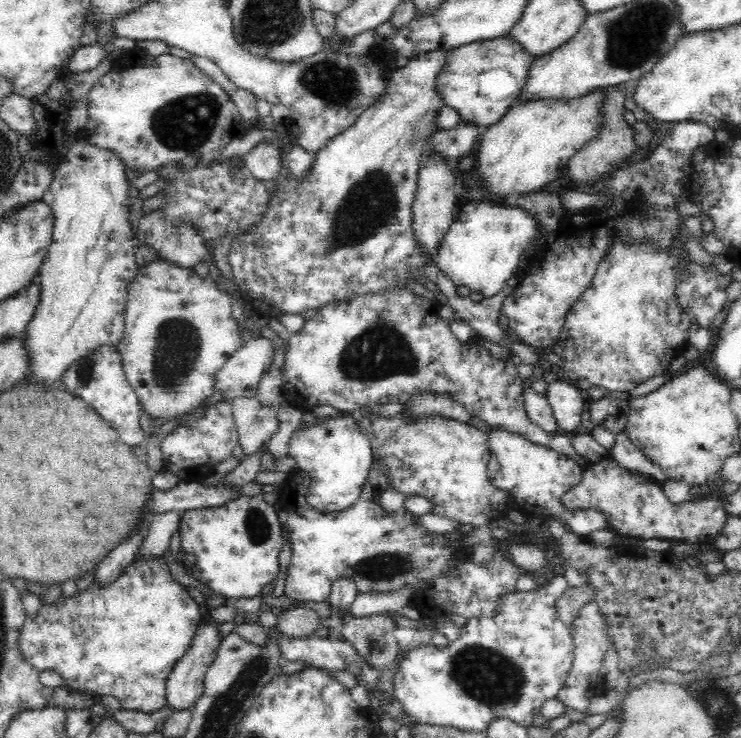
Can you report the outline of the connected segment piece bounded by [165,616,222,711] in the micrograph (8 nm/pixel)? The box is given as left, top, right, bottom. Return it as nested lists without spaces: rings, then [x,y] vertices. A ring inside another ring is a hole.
[[[210,617],[203,618],[196,637],[192,640],[192,646],[182,657],[182,660],[174,666],[174,672],[168,676],[166,681],[166,708],[170,710],[190,709],[203,694],[205,672],[216,656],[222,638],[219,636],[218,625],[210,621]]]

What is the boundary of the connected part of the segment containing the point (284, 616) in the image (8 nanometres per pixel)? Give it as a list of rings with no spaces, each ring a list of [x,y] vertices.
[[[300,605],[290,606],[282,611],[278,616],[276,626],[287,636],[314,636],[320,624],[320,616],[316,611]]]

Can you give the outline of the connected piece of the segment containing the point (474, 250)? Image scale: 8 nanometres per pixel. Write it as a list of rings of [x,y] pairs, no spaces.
[[[470,200],[455,210],[455,222],[440,242],[437,268],[456,287],[478,292],[492,298],[502,291],[508,280],[518,276],[520,257],[528,248],[540,250],[544,237],[540,237],[540,224],[526,210],[518,207],[492,207],[484,202]]]

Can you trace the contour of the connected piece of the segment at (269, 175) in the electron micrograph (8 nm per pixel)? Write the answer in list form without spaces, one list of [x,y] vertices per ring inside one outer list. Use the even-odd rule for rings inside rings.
[[[274,143],[256,144],[242,159],[248,170],[258,179],[272,183],[279,178],[283,148]]]

